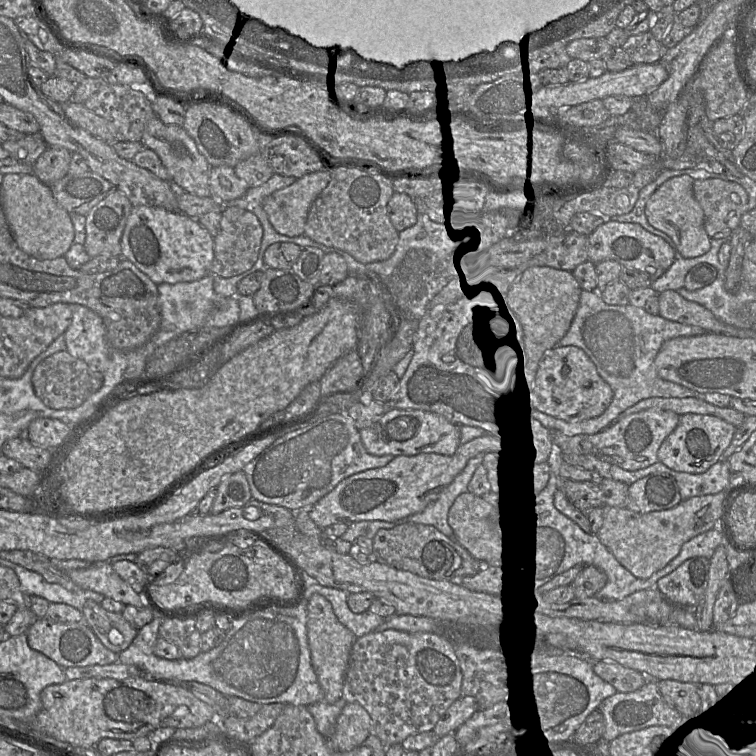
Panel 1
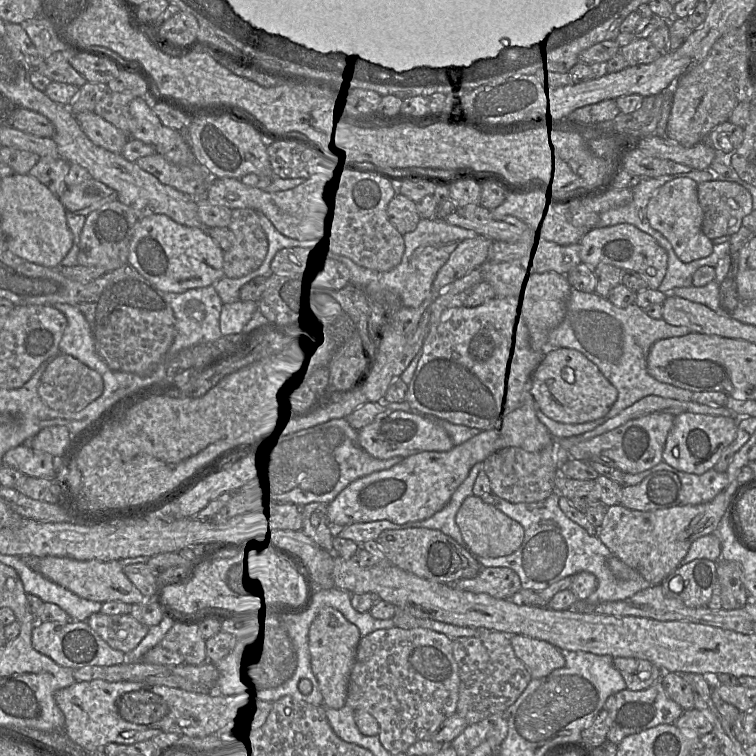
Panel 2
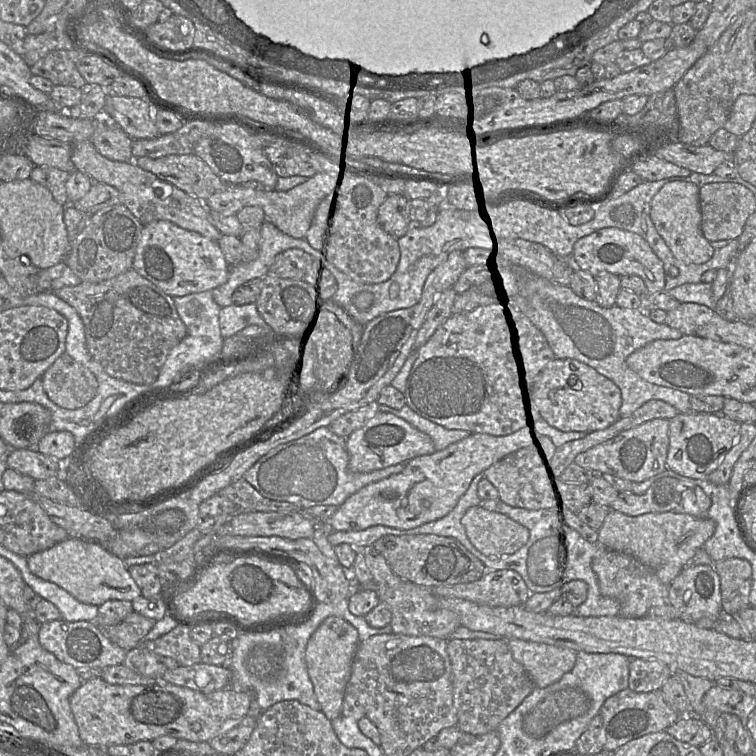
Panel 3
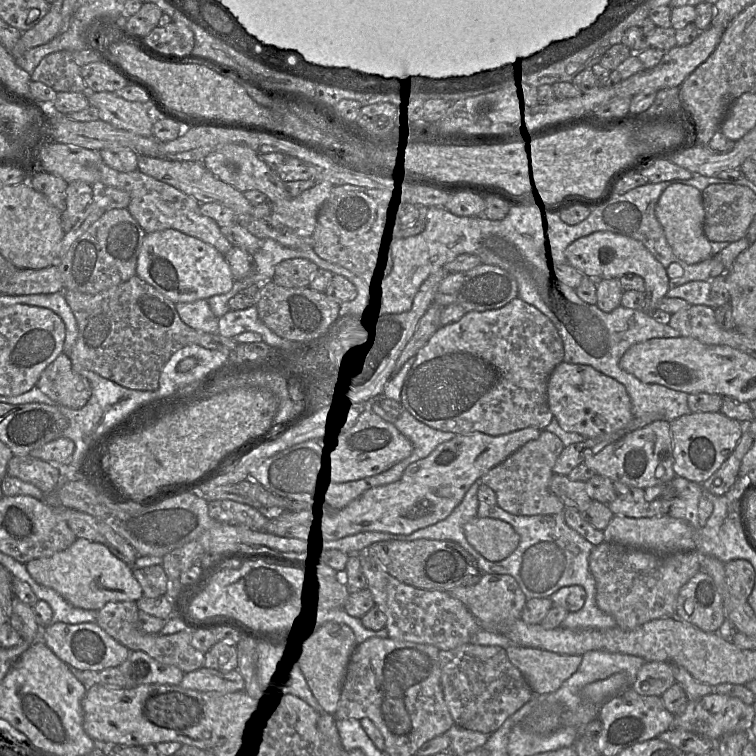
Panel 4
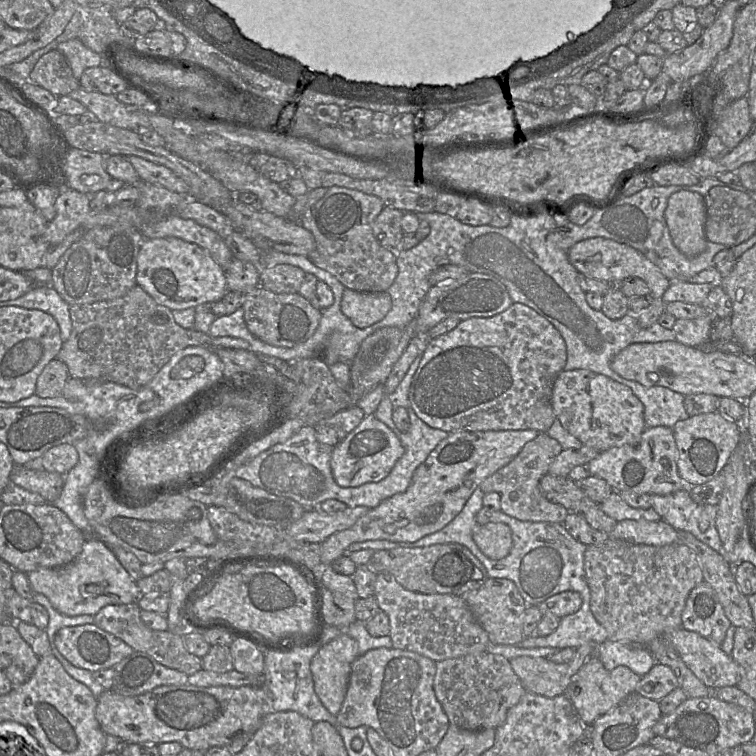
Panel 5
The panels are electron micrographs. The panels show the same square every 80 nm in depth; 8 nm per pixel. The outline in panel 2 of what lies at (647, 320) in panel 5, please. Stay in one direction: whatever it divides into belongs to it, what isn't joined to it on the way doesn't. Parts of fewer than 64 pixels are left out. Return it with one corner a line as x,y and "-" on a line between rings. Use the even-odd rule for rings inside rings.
631,224
591,229
579,244
581,262
594,270
600,264
610,264
622,270
638,272
647,281
648,288
653,290
658,290
667,272
667,252
652,236

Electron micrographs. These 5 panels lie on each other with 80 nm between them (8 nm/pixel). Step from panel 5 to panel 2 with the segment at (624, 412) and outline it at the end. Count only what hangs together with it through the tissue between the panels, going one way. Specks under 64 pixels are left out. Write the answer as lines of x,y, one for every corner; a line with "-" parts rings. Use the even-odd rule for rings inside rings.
549,348
534,372
531,395
537,410
564,424
581,424
605,416
617,400
618,391
599,368
571,348

